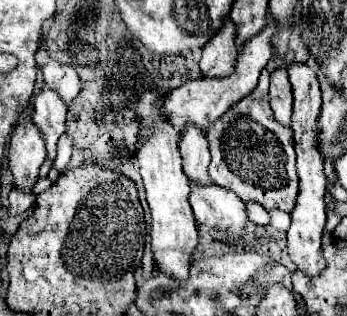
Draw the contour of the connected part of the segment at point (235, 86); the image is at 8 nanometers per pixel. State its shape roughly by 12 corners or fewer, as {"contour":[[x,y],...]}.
{"contour":[[276,22],[238,52],[234,72],[196,78],[172,90],[164,114],[208,130],[248,96],[268,66]]}

